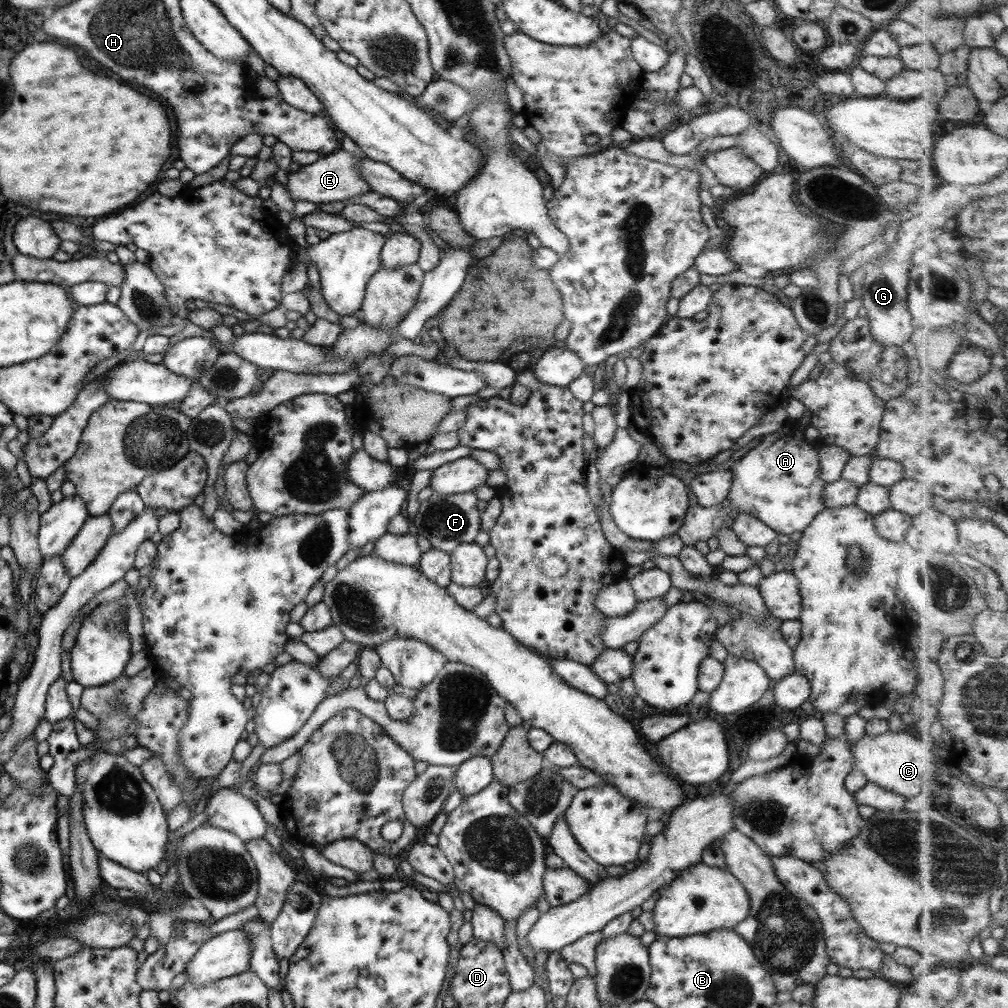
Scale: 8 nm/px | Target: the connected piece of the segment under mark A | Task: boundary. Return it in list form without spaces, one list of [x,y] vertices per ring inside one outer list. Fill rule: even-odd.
[[[809,409],[803,410],[800,420],[787,422],[777,432],[761,436],[759,444],[752,446],[730,467],[732,483],[723,503],[715,507],[687,508],[676,535],[684,546],[693,546],[697,540],[707,540],[716,530],[729,527],[735,515],[747,513],[760,520],[776,534],[803,532],[813,517],[825,509],[821,496],[823,482],[818,477],[818,458],[812,443],[804,437],[804,429],[809,426]]]

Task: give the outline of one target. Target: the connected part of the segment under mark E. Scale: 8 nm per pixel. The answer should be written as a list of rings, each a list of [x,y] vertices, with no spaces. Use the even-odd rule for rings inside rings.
[[[337,149],[333,153],[323,155],[313,164],[300,166],[299,170],[287,174],[286,185],[283,186],[289,193],[289,198],[295,203],[297,200],[311,202],[311,204],[327,204],[344,201],[350,196],[362,195],[369,191],[358,175],[357,164],[361,158]]]

